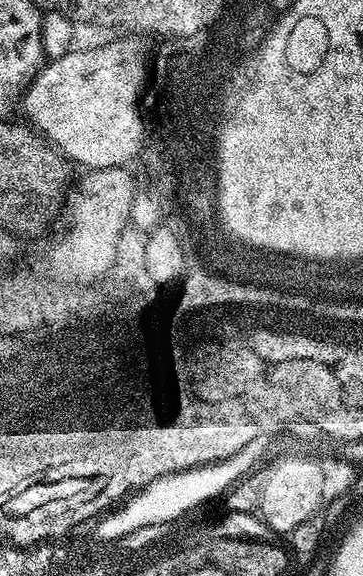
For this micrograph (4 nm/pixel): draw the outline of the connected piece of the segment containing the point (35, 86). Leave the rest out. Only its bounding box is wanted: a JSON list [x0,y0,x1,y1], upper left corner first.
[20,39,146,169]

